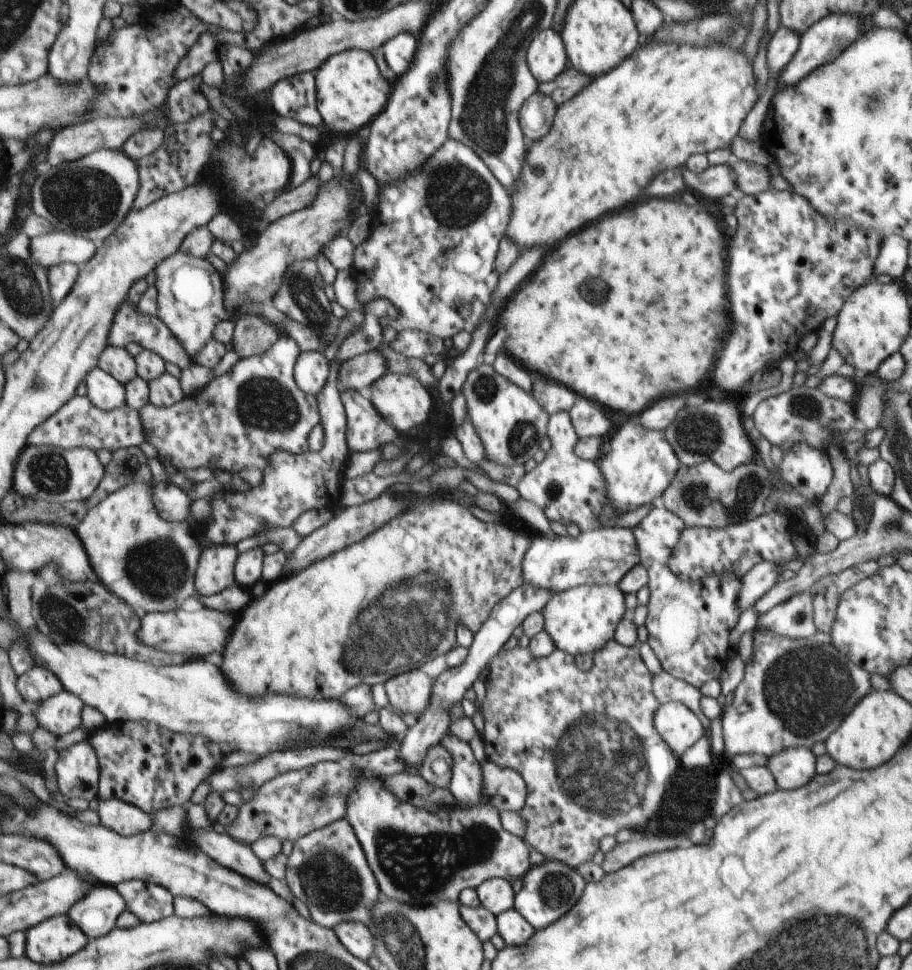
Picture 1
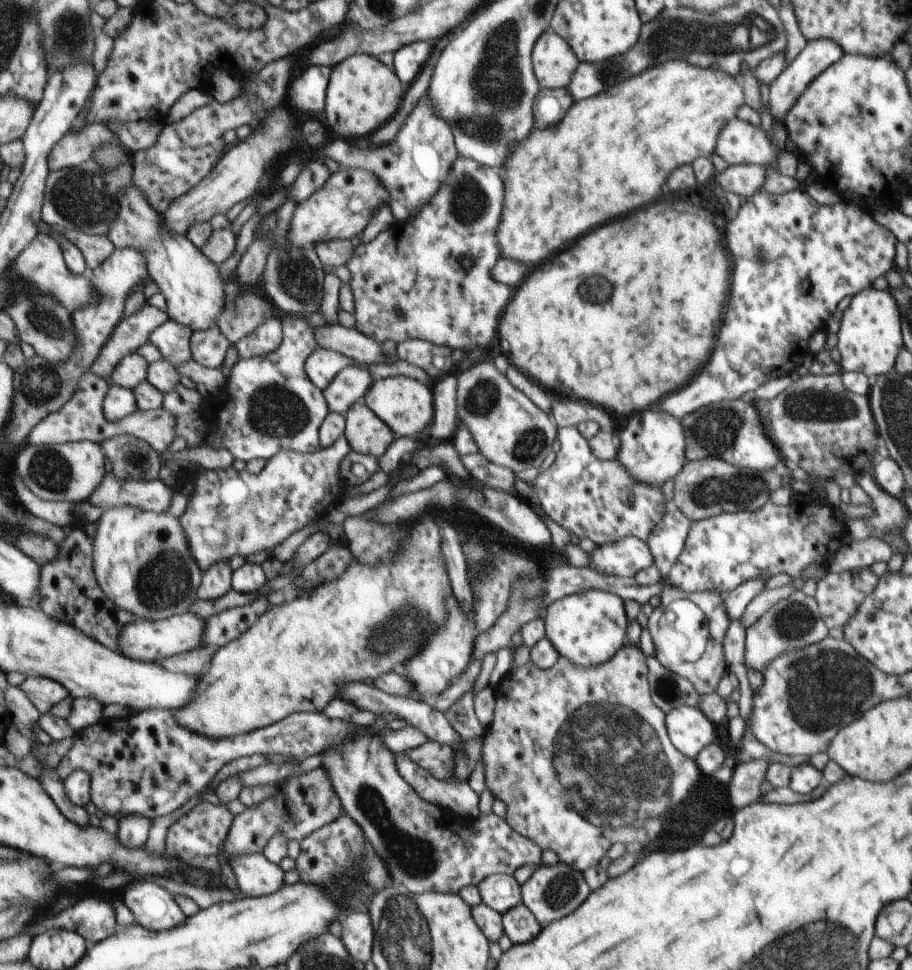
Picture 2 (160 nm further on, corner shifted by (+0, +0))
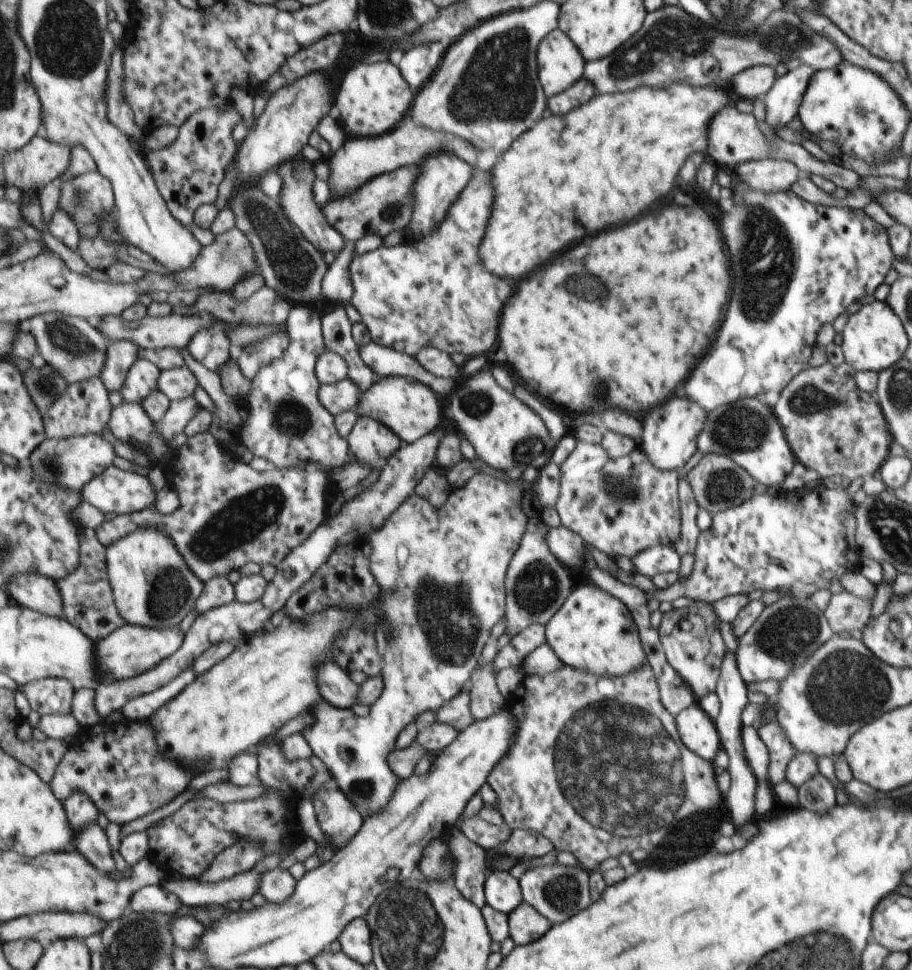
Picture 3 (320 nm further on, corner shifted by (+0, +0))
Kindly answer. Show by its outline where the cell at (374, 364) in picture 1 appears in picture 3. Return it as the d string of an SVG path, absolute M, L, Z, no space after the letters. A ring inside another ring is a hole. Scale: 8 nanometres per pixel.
M350 377L337 384L321 384L318 393L323 406L335 416L347 411L357 413L360 396L363 394Z

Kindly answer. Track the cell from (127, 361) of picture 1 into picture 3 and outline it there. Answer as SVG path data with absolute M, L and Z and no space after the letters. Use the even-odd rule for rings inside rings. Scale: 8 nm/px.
M137 359L121 390L123 400L141 405L150 394L153 394L153 391L159 390L158 384L162 371L150 360Z

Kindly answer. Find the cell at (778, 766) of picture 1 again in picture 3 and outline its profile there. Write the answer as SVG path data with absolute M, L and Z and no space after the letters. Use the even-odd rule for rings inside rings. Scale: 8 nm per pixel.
M817 773L801 786L796 787L801 808L815 814L825 814L835 806L836 790L831 783Z

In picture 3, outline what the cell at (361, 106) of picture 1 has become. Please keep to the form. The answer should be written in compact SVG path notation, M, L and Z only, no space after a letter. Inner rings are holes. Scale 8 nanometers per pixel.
M388 60L375 64L353 64L345 68L344 77L337 86L336 108L342 126L355 136L381 136L390 133L399 124L407 121L417 97L415 90L403 76L400 66Z

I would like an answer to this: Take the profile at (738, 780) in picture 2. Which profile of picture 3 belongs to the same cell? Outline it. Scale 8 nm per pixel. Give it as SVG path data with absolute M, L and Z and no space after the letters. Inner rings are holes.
M773 718L762 723L756 730L761 742L765 743L769 755L768 784L775 785L783 781L787 763L794 757L796 748L787 740L781 725Z

